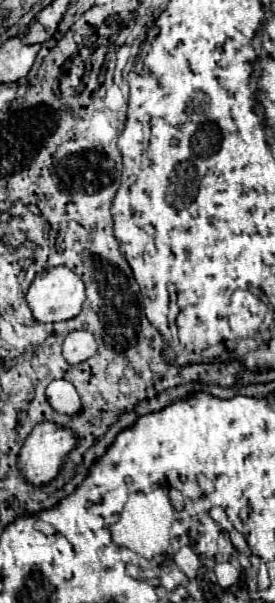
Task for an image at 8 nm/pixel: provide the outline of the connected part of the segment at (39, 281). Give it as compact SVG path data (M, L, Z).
M65 266L39 272L29 286L27 304L39 322L75 318L85 302L83 280Z

